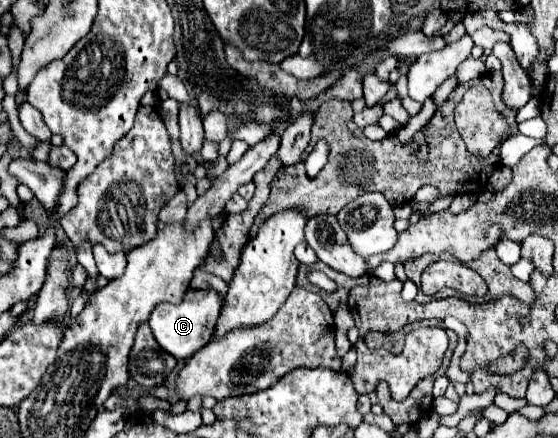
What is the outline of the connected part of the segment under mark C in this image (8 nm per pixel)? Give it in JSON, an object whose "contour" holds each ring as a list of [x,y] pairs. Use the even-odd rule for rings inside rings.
{"contour":[[[189,289],[187,295],[183,297],[181,303],[173,305],[173,303],[159,303],[151,317],[149,317],[149,327],[157,339],[157,343],[171,353],[175,359],[191,359],[191,355],[195,351],[199,351],[201,347],[205,347],[213,333],[215,333],[215,325],[217,325],[217,317],[221,311],[221,299],[219,295],[215,295],[215,291],[207,291],[207,289]]]}

